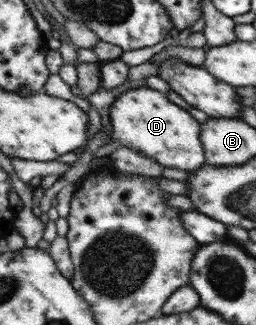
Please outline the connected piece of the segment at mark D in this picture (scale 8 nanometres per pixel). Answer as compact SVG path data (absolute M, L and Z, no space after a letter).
M151 88L130 89L125 93L117 93L110 108L110 123L112 125L111 141L94 153L94 159L110 157L117 145L131 150L137 148L146 157L151 157L163 167L193 171L205 164L203 144L199 138L201 124L189 116L183 108L167 100L165 93Z

